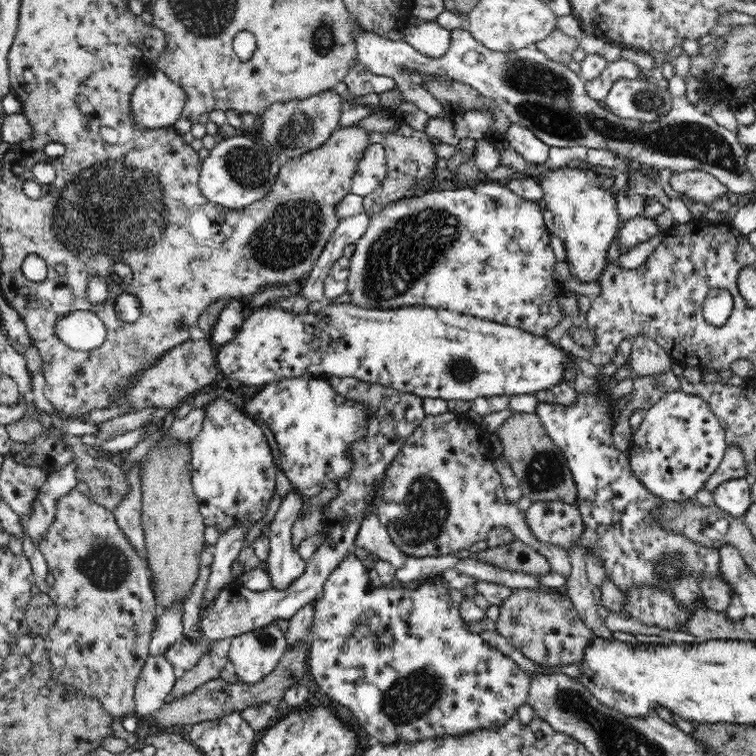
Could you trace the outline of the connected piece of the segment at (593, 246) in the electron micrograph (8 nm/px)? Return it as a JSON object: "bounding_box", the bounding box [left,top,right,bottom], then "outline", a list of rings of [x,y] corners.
{"bounding_box":[540,165,622,282],"outline":[[[564,165],[562,167],[558,167],[554,170],[550,170],[546,173],[544,173],[544,178],[542,178],[542,182],[540,182],[540,186],[543,190],[543,198],[546,201],[546,209],[550,210],[552,212],[554,217],[554,228],[555,228],[555,235],[558,236],[558,238],[562,239],[564,241],[564,246],[566,248],[566,262],[570,265],[570,271],[572,271],[572,275],[574,275],[577,279],[579,279],[582,282],[592,282],[594,280],[599,281],[601,277],[601,273],[604,271],[606,262],[606,254],[609,250],[610,243],[612,242],[614,236],[617,236],[617,231],[619,228],[619,222],[622,220],[618,215],[618,209],[616,205],[616,197],[610,191],[610,187],[604,186],[604,180],[608,179],[610,176],[605,176],[596,170],[593,170],[592,168],[588,167],[569,167],[568,165]]]}

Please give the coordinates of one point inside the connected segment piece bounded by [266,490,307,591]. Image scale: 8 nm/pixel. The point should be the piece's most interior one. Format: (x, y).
(284, 563)

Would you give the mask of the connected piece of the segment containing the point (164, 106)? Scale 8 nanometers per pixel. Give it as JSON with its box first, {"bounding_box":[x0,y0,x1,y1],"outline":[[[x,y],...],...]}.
{"bounding_box":[132,70,186,128],"outline":[[[154,70],[132,93],[132,114],[146,128],[173,127],[186,104],[186,92],[165,72]]]}

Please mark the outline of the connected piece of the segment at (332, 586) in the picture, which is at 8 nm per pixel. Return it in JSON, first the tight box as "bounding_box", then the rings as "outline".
{"bounding_box":[308,554,531,745],"outline":[[[354,554],[344,557],[340,564],[336,564],[335,570],[328,574],[322,586],[321,594],[313,600],[314,616],[312,616],[312,626],[310,626],[308,639],[310,647],[308,652],[308,666],[310,673],[314,676],[316,684],[332,700],[336,700],[341,706],[350,710],[360,725],[368,733],[373,743],[382,743],[383,745],[408,743],[430,742],[430,740],[444,740],[448,736],[468,736],[472,732],[480,730],[489,730],[496,732],[504,725],[508,724],[515,716],[516,710],[526,704],[528,700],[529,688],[531,687],[531,675],[526,673],[520,665],[513,661],[508,655],[492,647],[484,641],[479,634],[469,629],[469,623],[460,615],[459,608],[454,605],[450,598],[450,590],[447,581],[441,577],[428,577],[420,581],[414,588],[398,588],[392,583],[385,584],[381,582],[371,583],[369,570],[371,568],[358,559]]]}

